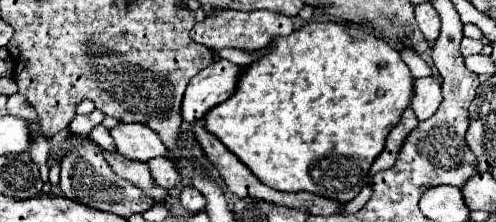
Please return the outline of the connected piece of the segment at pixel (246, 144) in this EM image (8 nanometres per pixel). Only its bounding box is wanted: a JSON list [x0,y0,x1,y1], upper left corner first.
[205,22,413,202]

